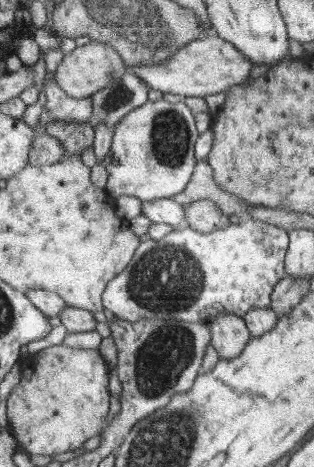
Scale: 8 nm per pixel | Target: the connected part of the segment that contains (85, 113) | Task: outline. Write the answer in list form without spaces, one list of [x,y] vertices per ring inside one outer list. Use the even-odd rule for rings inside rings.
[[[54,77],[44,79],[47,100],[44,104],[43,120],[88,122],[94,114],[94,99],[70,97],[60,88]]]

